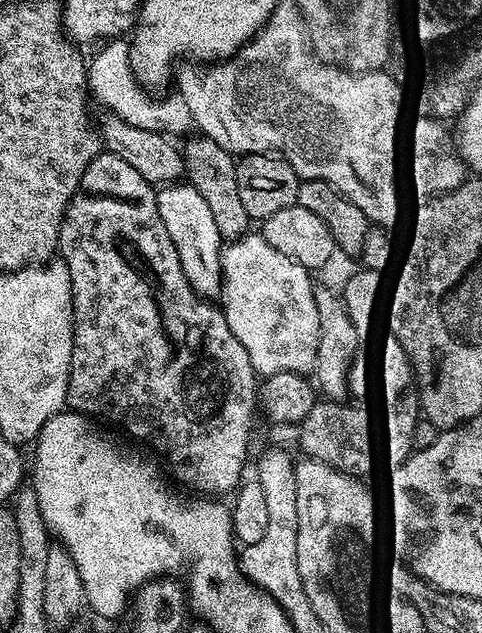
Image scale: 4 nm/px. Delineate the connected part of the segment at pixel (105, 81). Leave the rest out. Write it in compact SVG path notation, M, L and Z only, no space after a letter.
M112 38L107 41L96 53L93 54L92 60L87 61L88 70L88 90L89 93L100 104L108 107L109 113L115 114L127 124L164 134L173 134L172 132L184 132L188 134L193 131L194 125L190 106L178 94L172 94L165 100L143 100L142 97L136 96L138 85L128 67L128 44L120 38Z

